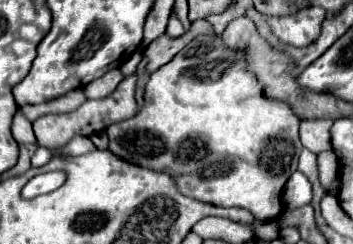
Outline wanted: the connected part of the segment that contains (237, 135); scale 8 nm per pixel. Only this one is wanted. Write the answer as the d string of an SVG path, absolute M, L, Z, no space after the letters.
M194 37L172 61L150 75L138 113L106 129L110 153L132 165L170 175L180 193L192 199L220 207L244 207L262 221L276 219L282 205L280 193L304 149L300 137L296 141L300 119L284 103L264 99L256 77L244 67L242 55L226 49L218 37Z

